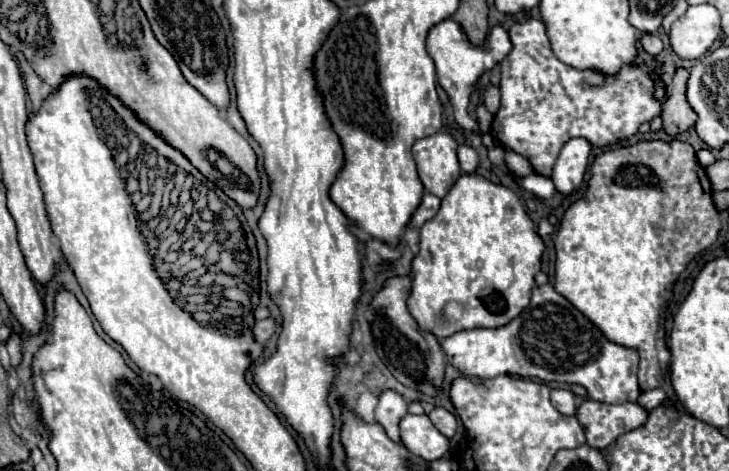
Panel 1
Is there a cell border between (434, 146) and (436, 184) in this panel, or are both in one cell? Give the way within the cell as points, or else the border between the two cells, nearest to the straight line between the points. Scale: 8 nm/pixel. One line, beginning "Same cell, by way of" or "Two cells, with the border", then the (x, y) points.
Same cell, by way of (436, 165)

